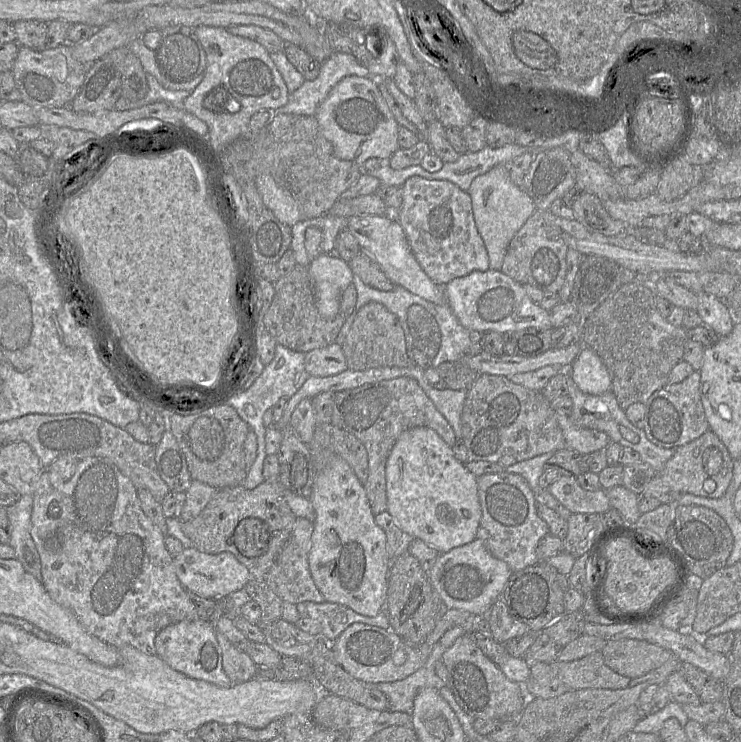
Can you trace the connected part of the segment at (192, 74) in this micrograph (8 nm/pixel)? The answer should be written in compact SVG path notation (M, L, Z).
M174 26L154 30L161 32L159 44L154 50L159 63L159 75L156 79L168 90L192 92L203 80L207 68L206 52L197 38L194 28Z

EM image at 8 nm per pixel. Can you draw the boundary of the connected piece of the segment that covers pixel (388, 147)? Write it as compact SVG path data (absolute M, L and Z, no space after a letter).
M373 77L343 78L314 116L324 137L332 144L336 157L352 161L361 168L369 158L389 160L399 149L399 125L378 89L378 80Z

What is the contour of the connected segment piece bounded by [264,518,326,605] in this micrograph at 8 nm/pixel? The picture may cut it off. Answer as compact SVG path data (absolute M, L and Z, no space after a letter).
M297 518L290 538L266 574L264 582L283 601L292 604L300 602L325 602L325 598L315 585L309 569L308 554L313 532L313 522L307 518Z

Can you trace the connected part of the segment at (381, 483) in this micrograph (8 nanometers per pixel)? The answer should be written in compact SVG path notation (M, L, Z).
M398 377L335 393L331 424L355 437L365 446L368 455L368 477L363 485L374 515L387 511L385 467L388 455L403 431L425 426L435 430L450 446L456 443L449 422L437 410L418 382Z

